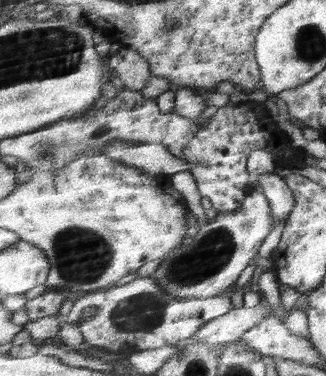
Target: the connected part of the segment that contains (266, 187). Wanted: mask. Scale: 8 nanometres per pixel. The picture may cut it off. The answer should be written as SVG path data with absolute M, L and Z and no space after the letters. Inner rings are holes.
M270 172L257 180L262 185L261 190L272 204L276 223L280 223L283 219L288 221L291 214L297 210L297 199L293 189L288 184L287 178Z

